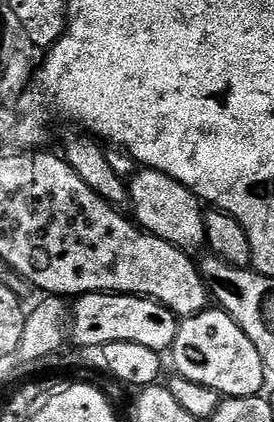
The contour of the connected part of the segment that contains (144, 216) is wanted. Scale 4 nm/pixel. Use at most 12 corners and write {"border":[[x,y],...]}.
{"border":[[150,168],[127,184],[136,223],[187,253],[204,249],[190,188]]}

